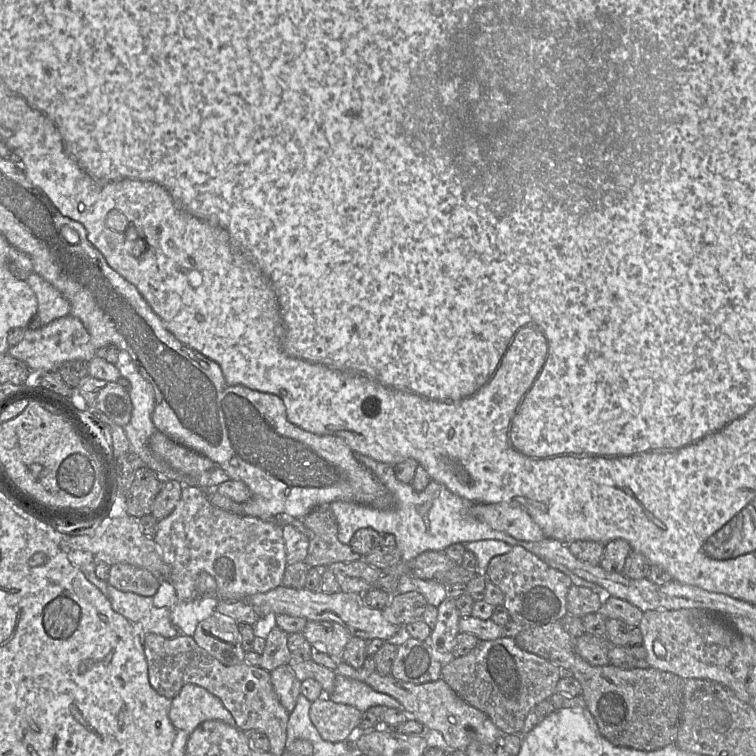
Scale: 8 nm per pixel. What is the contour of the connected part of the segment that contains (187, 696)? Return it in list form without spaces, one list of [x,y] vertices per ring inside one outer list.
[[[185,684],[171,700],[169,719],[176,730],[190,735],[201,723],[220,720],[237,728],[231,713],[218,697],[196,684]]]

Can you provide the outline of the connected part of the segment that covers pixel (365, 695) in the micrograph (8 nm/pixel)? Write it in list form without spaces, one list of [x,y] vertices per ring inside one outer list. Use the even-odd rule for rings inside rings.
[[[337,674],[334,687],[326,697],[336,703],[350,705],[364,712],[373,706],[385,706],[404,711],[403,706],[391,696],[377,692],[359,680]]]

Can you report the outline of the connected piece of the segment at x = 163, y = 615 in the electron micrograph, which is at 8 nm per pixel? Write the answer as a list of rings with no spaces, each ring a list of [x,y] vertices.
[[[107,584],[107,591],[112,609],[130,622],[140,624],[143,633],[154,633],[165,638],[181,634],[171,622],[170,609],[155,607],[152,597],[120,591],[110,584]]]

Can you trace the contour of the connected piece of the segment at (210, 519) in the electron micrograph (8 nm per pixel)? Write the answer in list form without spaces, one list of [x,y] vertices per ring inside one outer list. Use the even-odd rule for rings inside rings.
[[[182,486],[174,510],[158,520],[153,540],[170,568],[169,582],[178,601],[199,597],[196,577],[201,572],[214,578],[219,601],[238,601],[282,585],[288,565],[281,525],[275,521],[224,511],[209,502],[205,490],[195,486]]]

